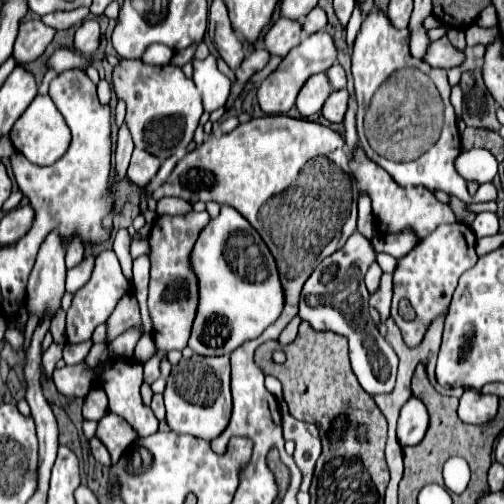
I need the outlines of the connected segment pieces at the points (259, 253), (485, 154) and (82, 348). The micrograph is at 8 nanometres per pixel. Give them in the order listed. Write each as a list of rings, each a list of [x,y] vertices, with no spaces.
[[[222,206],[220,216],[202,230],[196,246],[192,250],[192,266],[196,274],[200,274],[200,310],[196,314],[196,322],[192,328],[192,336],[188,346],[200,356],[228,356],[238,346],[248,340],[258,338],[270,324],[278,320],[284,310],[286,294],[282,286],[280,272],[276,268],[276,260],[260,234],[252,228],[252,224],[232,206]]]
[[[484,148],[476,150],[462,150],[456,158],[456,170],[462,174],[466,180],[476,180],[476,182],[492,182],[494,176],[498,174],[498,162],[492,152]]]
[[[82,342],[82,344],[66,344],[64,346],[64,360],[66,364],[78,364],[82,362],[86,356],[88,356],[88,350],[90,350],[92,342]]]

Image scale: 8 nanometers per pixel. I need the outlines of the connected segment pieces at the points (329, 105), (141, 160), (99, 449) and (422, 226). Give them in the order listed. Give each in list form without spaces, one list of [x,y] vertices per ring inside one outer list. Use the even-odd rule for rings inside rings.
[[[334,90],[322,108],[322,116],[330,122],[344,122],[348,110],[348,90]]]
[[[136,148],[134,154],[132,154],[132,160],[130,160],[130,166],[128,166],[128,178],[136,186],[142,188],[144,184],[148,184],[156,176],[160,164],[162,162],[158,158],[154,158],[152,154],[148,154],[146,150]]]
[[[92,438],[92,440],[90,440],[90,452],[92,452],[92,456],[94,456],[100,464],[110,466],[110,454],[108,454],[106,446],[104,446],[98,438]]]
[[[356,150],[352,158],[352,172],[360,184],[360,190],[366,190],[372,198],[372,212],[376,218],[376,228],[380,234],[390,234],[390,232],[400,232],[404,228],[412,228],[422,240],[430,232],[434,232],[440,224],[452,224],[456,222],[454,212],[450,210],[448,204],[442,204],[434,198],[434,194],[424,188],[424,186],[400,186],[396,180],[376,162],[372,162],[364,152]]]

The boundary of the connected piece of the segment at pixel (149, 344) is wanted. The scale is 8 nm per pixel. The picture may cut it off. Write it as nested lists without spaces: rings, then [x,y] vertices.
[[[142,314],[142,324],[144,324],[144,336],[138,342],[136,352],[138,352],[138,356],[150,360],[152,356],[156,356],[156,344],[154,344],[154,338],[152,338],[152,320],[150,320],[150,314]]]

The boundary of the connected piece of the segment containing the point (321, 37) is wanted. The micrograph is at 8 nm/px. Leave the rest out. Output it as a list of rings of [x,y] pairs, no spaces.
[[[316,32],[308,38],[304,38],[304,42],[300,42],[300,46],[292,48],[282,64],[260,84],[258,88],[258,104],[262,108],[264,114],[268,116],[276,116],[276,114],[286,114],[290,108],[294,108],[296,104],[296,96],[302,90],[304,82],[318,74],[318,72],[326,72],[330,66],[334,66],[338,62],[338,48],[334,44],[334,38],[328,32]]]

